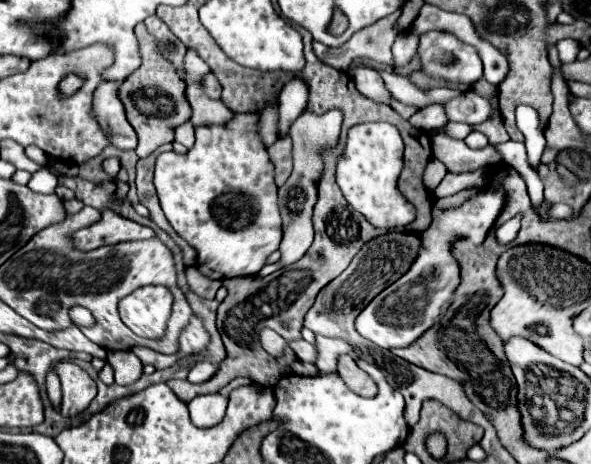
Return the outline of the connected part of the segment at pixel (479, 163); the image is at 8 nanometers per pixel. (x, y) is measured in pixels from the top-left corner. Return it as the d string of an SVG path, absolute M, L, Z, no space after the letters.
M438 135L432 141L432 154L446 166L450 174L464 174L484 168L488 164L498 164L502 156L488 144L484 150L470 150L463 140L452 140Z

